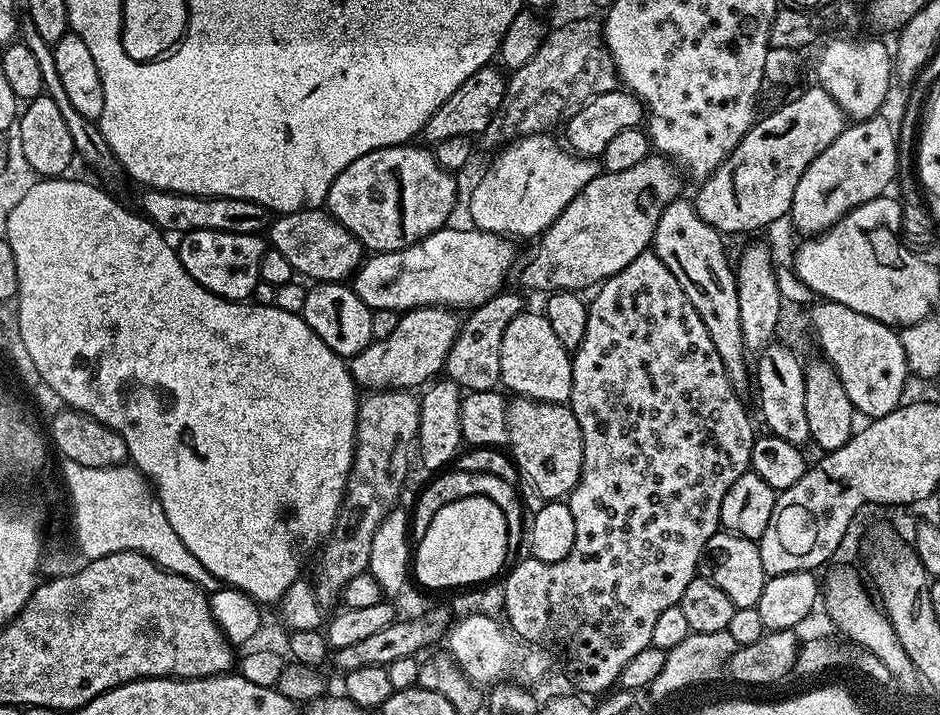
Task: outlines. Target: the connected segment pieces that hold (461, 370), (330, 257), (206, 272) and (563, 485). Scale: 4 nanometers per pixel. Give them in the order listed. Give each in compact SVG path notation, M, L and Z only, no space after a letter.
M501 290L486 302L475 305L463 317L460 333L454 338L454 346L450 346L450 354L444 363L447 379L455 381L462 390L491 392L500 384L502 334L506 334L506 326L510 326L510 322L514 322L518 313L526 308L518 293L508 291Z
M322 208L281 213L269 223L266 236L269 245L285 255L293 271L315 283L347 281L364 258L361 242Z
M194 230L179 237L178 255L186 274L206 290L224 300L244 302L249 299L256 283L260 281L262 254L266 240L260 234L234 234L214 230Z
M516 396L508 400L508 444L520 472L547 502L563 501L582 474L582 430L568 404L551 404Z

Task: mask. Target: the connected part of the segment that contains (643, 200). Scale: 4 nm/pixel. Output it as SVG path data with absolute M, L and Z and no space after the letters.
M650 154L630 170L601 171L590 182L586 182L586 186L582 186L582 190L562 210L557 220L538 236L536 249L524 264L525 286L543 294L575 292L588 287L591 289L618 274L618 270L626 270L626 266L630 266L638 254L652 248L654 230L662 210L681 195L680 180L682 176L677 165L659 154Z

